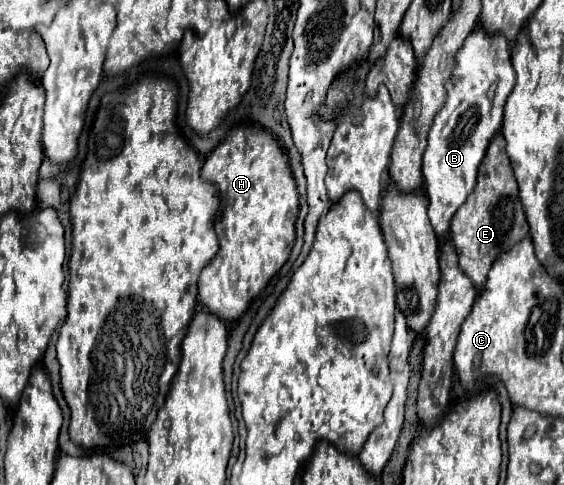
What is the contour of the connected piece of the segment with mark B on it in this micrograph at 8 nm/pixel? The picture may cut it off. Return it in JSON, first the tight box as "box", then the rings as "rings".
{"box":[422,26,516,236],"rings":[[[476,26],[458,48],[452,74],[446,82],[446,102],[434,116],[428,132],[428,146],[422,158],[424,188],[430,200],[428,218],[438,236],[446,236],[454,212],[466,202],[476,184],[478,166],[490,144],[490,138],[502,126],[504,102],[514,90],[516,74],[510,64],[510,42],[500,32],[492,36]]]}

